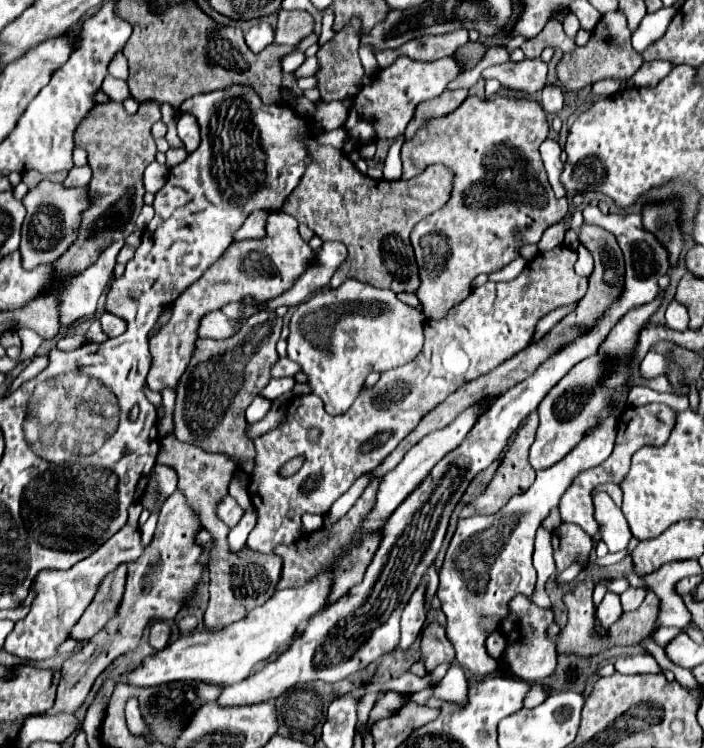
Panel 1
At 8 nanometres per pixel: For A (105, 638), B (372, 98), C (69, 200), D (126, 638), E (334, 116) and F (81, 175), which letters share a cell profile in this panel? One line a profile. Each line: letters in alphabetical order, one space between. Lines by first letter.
A D
B
C
E
F

